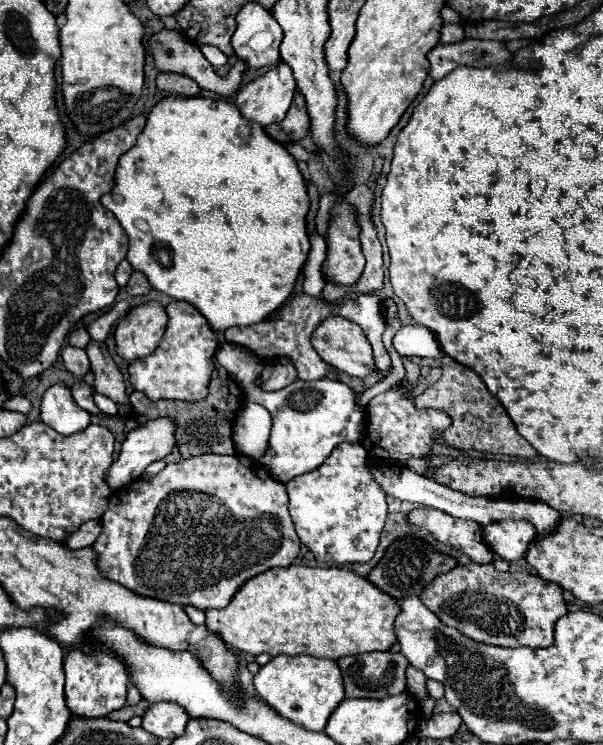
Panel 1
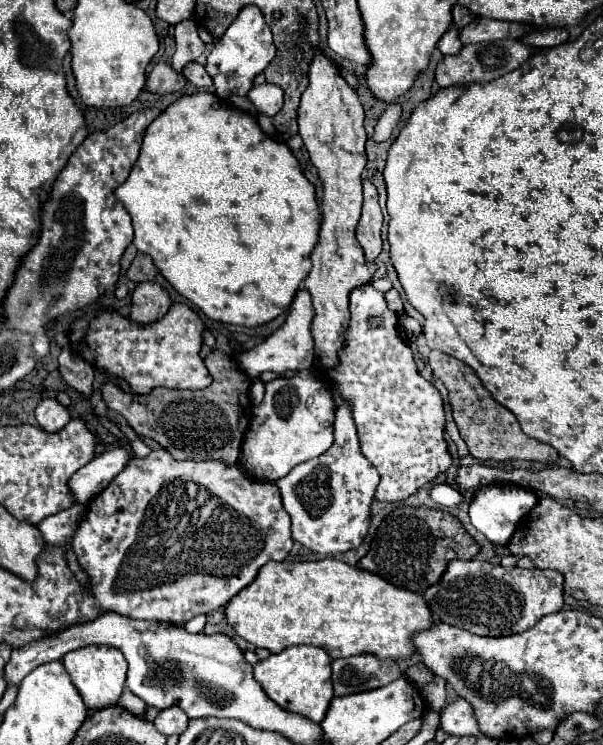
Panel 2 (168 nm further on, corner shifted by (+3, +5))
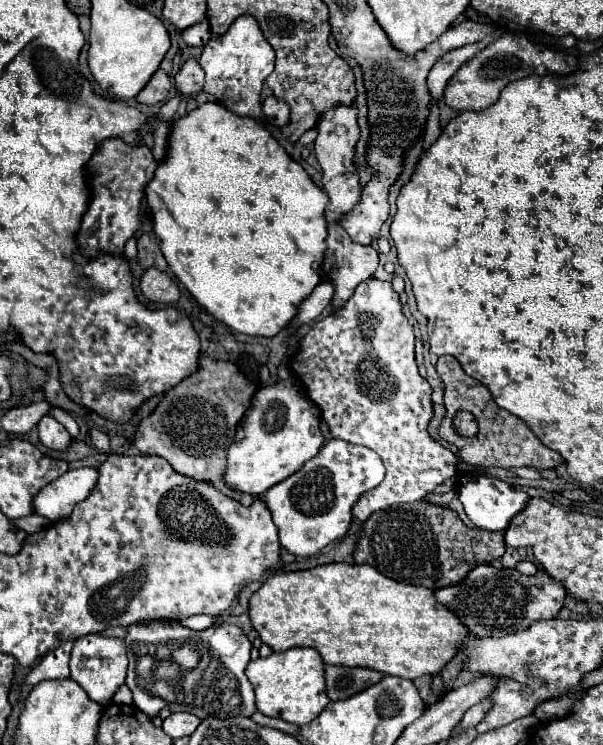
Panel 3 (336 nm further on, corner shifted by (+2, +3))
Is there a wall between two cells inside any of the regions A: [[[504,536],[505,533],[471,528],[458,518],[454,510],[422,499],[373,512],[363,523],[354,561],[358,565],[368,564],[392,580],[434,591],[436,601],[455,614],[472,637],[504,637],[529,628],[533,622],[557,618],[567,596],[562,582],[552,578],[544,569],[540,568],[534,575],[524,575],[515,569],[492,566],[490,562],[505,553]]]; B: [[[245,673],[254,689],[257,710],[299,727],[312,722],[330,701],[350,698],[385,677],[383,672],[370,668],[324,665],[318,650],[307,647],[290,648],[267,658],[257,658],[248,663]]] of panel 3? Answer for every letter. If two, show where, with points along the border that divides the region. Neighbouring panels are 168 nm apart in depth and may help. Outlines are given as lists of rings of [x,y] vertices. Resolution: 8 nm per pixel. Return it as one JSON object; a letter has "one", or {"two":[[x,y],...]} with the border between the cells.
{"A":{"two":[[489,563],[478,563],[456,583],[439,587],[434,591]]},"B":{"two":[[325,665],[325,693],[331,700]]}}

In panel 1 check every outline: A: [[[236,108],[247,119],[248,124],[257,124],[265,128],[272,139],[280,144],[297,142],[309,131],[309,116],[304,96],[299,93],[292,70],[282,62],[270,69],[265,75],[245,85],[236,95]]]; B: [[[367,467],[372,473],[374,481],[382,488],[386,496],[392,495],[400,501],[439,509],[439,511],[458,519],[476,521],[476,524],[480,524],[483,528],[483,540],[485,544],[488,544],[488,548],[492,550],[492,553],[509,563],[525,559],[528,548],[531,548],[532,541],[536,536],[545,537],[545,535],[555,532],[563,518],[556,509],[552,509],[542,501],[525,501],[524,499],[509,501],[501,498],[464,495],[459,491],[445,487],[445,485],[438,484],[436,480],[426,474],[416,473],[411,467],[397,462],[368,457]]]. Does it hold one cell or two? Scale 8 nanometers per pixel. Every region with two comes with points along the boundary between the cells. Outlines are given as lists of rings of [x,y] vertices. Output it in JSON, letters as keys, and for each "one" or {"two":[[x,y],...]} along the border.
{"A":{"two":[[296,89],[293,102],[285,117],[277,122],[272,122],[265,128]]},"B":{"two":[[482,527],[498,520],[526,520],[532,525],[537,535]]}}

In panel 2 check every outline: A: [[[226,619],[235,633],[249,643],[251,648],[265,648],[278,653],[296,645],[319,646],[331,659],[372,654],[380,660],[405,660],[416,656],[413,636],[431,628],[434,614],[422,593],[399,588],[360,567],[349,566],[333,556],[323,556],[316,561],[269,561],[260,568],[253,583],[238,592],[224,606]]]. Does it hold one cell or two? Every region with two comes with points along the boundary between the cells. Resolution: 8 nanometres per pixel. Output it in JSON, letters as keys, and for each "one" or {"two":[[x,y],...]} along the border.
{"A":"one"}

